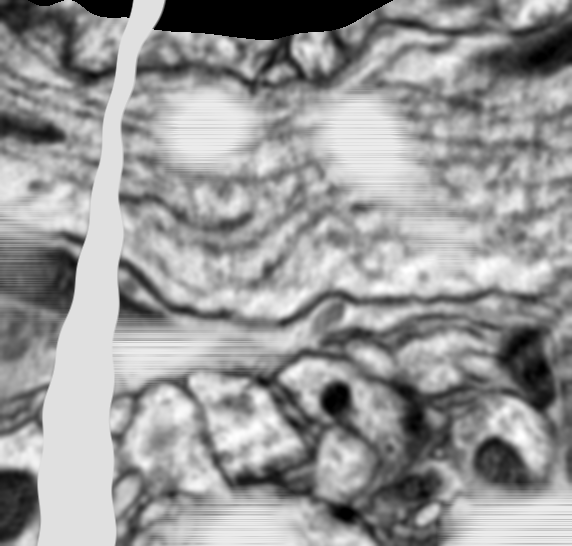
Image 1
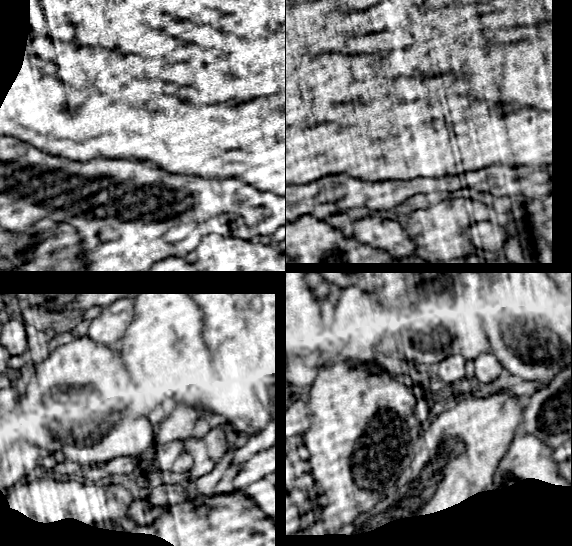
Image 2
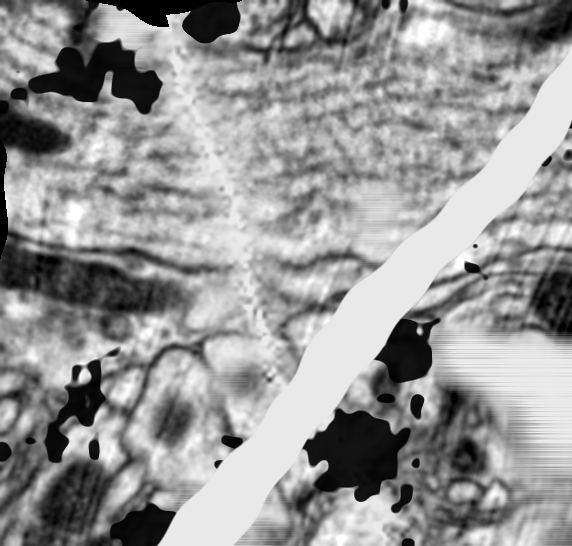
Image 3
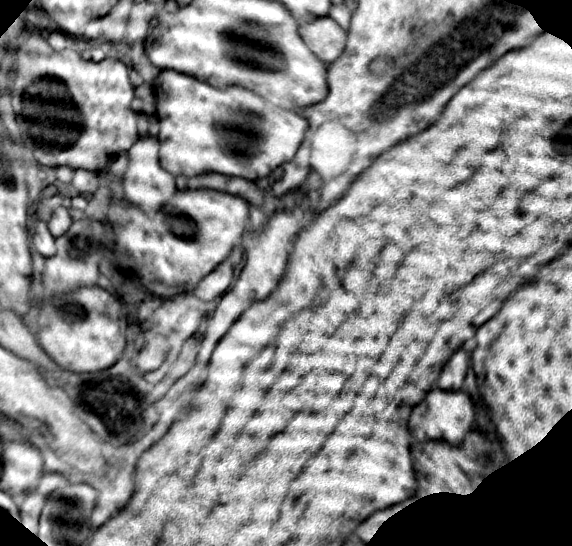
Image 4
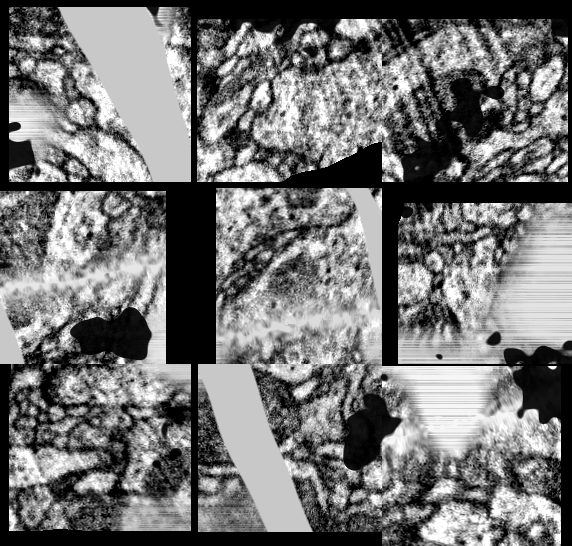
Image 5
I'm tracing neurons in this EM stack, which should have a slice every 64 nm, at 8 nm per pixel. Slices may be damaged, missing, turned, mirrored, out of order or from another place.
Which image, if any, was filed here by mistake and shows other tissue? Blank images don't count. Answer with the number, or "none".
5

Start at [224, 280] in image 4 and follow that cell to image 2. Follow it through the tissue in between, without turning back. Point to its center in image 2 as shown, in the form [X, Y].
[387, 235]

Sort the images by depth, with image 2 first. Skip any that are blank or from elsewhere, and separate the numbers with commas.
2, 1, 3, 4

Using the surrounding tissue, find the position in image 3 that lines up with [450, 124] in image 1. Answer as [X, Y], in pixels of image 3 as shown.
[456, 91]

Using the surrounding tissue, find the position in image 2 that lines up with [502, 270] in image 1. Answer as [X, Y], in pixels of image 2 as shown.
[509, 140]

